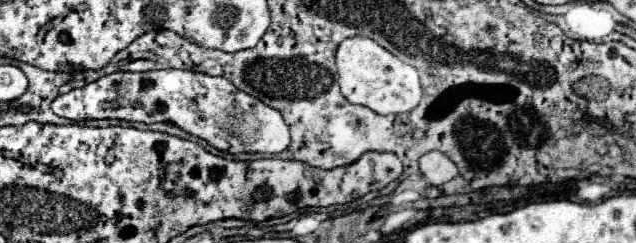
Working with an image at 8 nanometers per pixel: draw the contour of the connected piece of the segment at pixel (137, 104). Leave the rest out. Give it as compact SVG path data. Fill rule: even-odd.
M192 70L114 72L84 88L58 96L52 110L74 122L124 118L130 122L172 122L192 136L200 136L220 152L278 154L288 146L290 132L280 112L256 96L238 90L228 78ZM200 124L200 126L198 126ZM204 130L204 132L202 132Z

